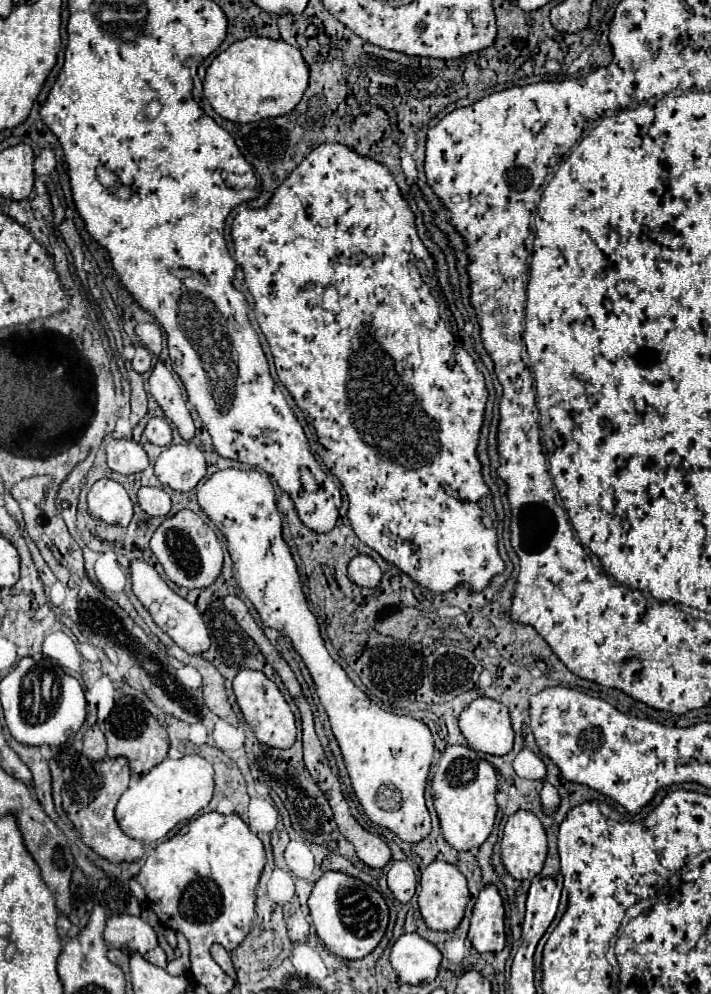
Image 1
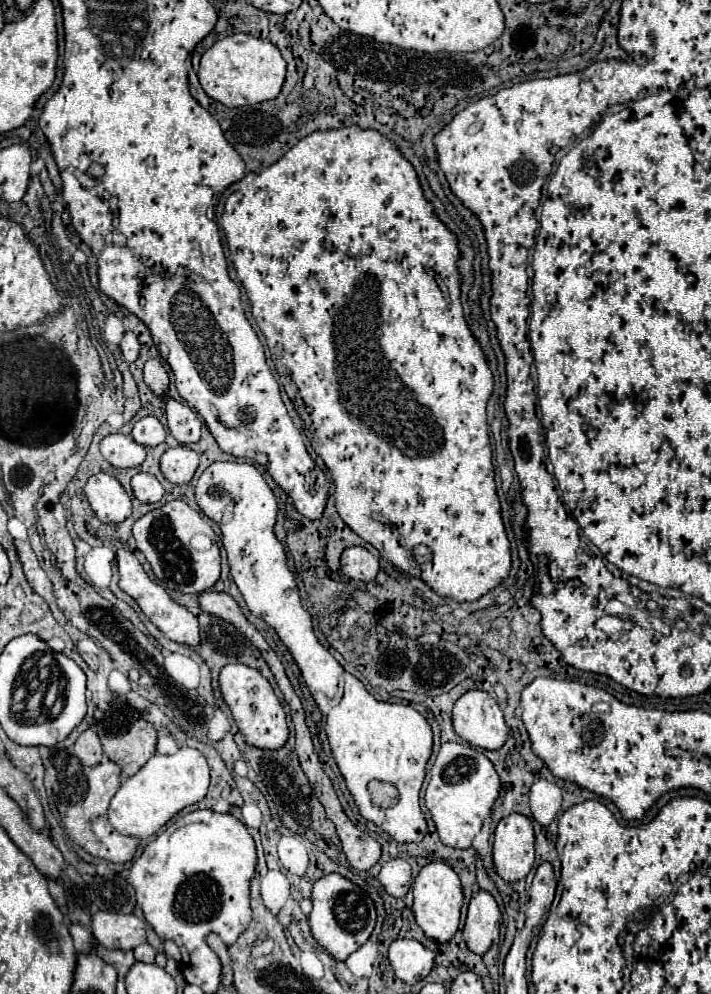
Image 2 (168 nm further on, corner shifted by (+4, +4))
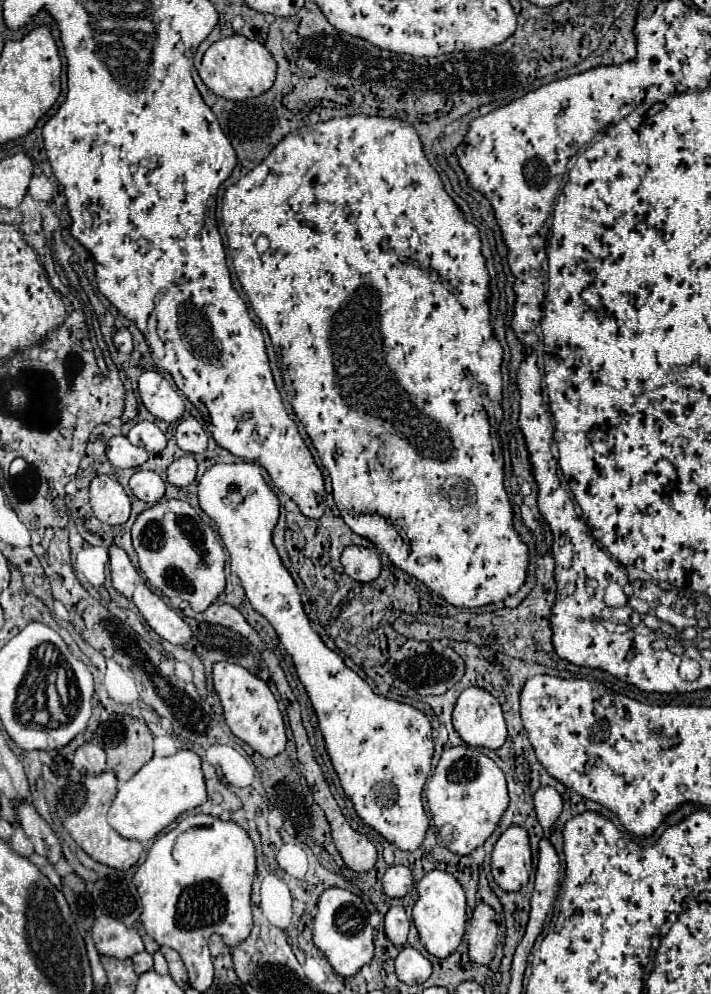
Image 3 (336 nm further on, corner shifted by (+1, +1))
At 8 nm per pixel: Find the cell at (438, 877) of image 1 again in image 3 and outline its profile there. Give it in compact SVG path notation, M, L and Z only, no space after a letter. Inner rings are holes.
M429 871L419 883L417 883L417 893L419 899L413 907L413 923L419 931L421 937L421 945L435 957L447 957L451 955L463 935L465 935L465 925L467 925L467 913L465 913L465 891L461 887L461 883L449 875L447 871Z

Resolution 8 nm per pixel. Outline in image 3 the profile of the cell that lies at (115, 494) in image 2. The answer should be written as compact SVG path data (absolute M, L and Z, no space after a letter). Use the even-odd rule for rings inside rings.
M99 475L91 481L93 515L107 525L123 525L131 513L131 501L115 479Z

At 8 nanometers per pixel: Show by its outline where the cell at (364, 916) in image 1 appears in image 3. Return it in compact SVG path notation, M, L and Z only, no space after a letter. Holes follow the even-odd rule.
M341 887L325 889L317 903L317 915L313 923L313 943L325 953L327 961L341 977L351 977L363 965L369 965L373 957L373 927L369 925L369 911L365 903L349 889Z

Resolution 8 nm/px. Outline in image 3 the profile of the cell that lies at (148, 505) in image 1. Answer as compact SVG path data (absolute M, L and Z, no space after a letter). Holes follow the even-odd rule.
M137 471L131 477L129 487L137 499L151 505L155 505L165 495L165 483L155 471Z

